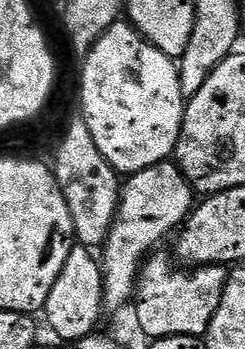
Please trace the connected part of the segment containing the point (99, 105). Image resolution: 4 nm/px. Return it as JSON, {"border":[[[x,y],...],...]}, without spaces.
{"border":[[[120,20],[103,33],[82,62],[81,117],[101,156],[123,176],[168,161],[175,153],[185,109],[176,59],[165,56],[130,21]]]}

